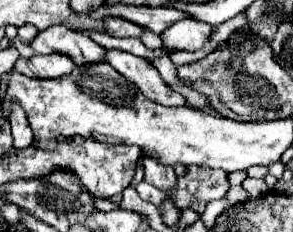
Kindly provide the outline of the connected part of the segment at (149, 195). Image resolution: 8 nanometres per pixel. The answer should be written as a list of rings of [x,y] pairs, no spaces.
[[[141,181],[141,183],[137,185],[137,193],[139,193],[139,197],[141,197],[141,199],[151,201],[151,203],[155,203],[155,205],[159,205],[159,203],[163,201],[163,197],[167,197],[167,193],[159,191],[157,187],[153,187],[153,185],[145,183],[145,181]]]

